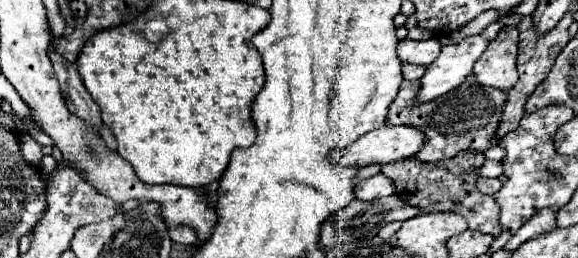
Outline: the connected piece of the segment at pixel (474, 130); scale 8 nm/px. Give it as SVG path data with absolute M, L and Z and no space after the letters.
M404 81L386 117L386 125L410 125L424 133L426 137L424 145L414 155L414 159L434 163L434 161L450 159L460 151L486 151L496 145L494 133L498 129L498 121L502 115L502 105L506 97L504 91L464 81L458 89L452 89L452 93L446 93L446 97L418 103L416 97L418 97L420 85L422 85L420 81Z

